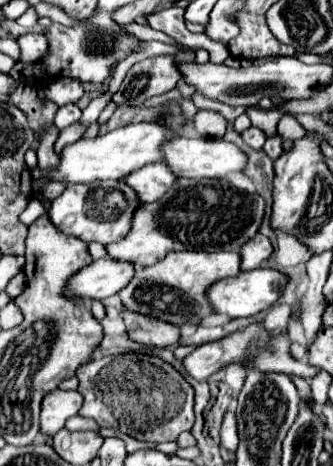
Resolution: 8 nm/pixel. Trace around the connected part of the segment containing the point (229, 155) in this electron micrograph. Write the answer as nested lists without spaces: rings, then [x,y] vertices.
[[[170,138],[162,144],[162,156],[166,166],[170,166],[172,174],[178,178],[222,178],[246,166],[246,156],[222,138]]]

